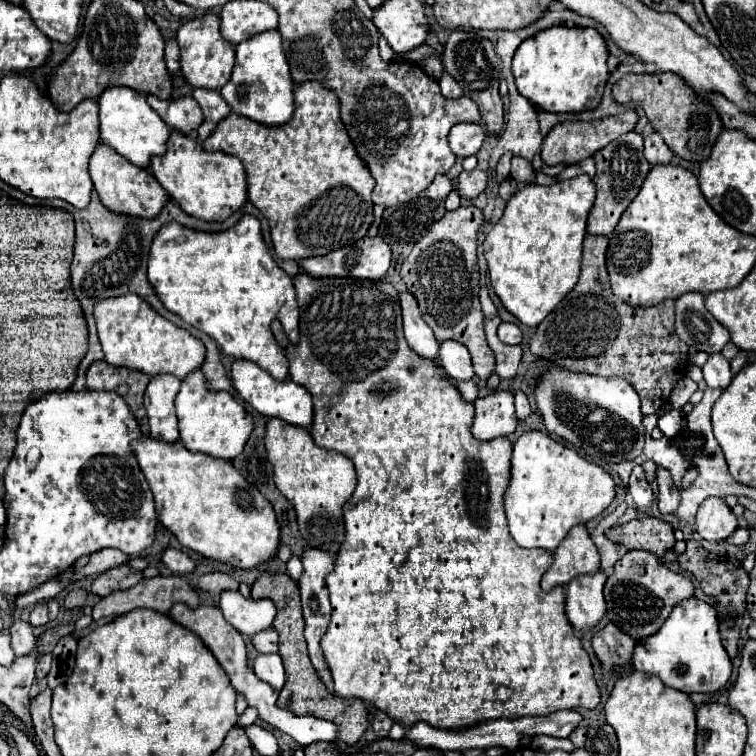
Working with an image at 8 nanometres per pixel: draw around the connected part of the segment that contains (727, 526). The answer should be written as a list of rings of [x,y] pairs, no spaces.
[[[706,498],[696,514],[696,532],[710,542],[722,542],[738,528],[734,512],[722,498]]]

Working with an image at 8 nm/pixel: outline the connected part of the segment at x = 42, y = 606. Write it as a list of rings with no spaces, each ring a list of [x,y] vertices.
[[[40,602],[34,606],[32,614],[30,614],[30,624],[32,626],[46,626],[48,624],[48,606],[46,602]]]

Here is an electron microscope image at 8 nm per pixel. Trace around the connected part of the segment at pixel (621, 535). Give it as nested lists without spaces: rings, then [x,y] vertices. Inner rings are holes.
[[[640,516],[622,526],[614,526],[606,532],[606,536],[626,546],[628,550],[646,550],[662,558],[670,548],[674,548],[674,532],[672,526],[660,518]]]

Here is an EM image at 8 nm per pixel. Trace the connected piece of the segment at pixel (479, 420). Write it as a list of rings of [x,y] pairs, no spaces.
[[[498,390],[490,396],[478,398],[474,402],[474,424],[472,436],[486,442],[500,436],[508,436],[516,430],[518,420],[514,412],[514,396],[508,390]]]

